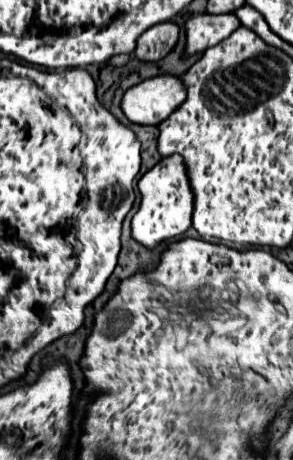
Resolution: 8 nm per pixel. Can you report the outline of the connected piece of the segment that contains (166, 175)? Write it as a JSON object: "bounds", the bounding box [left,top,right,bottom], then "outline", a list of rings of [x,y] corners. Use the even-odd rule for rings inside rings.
{"bounds":[132,156,192,250],"outline":[[[180,156],[162,158],[152,170],[148,170],[140,182],[140,208],[132,218],[132,238],[144,248],[154,250],[160,242],[184,234],[192,226],[192,190],[188,186],[188,176]]]}

